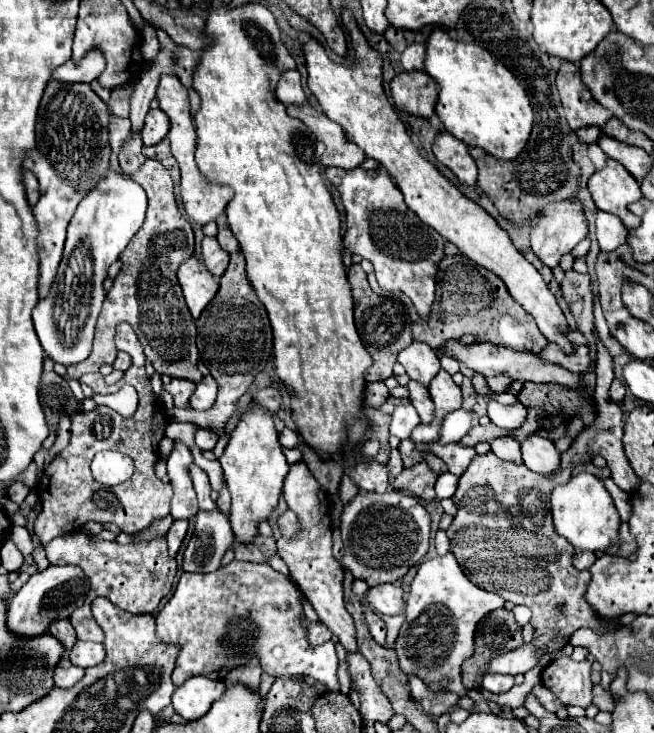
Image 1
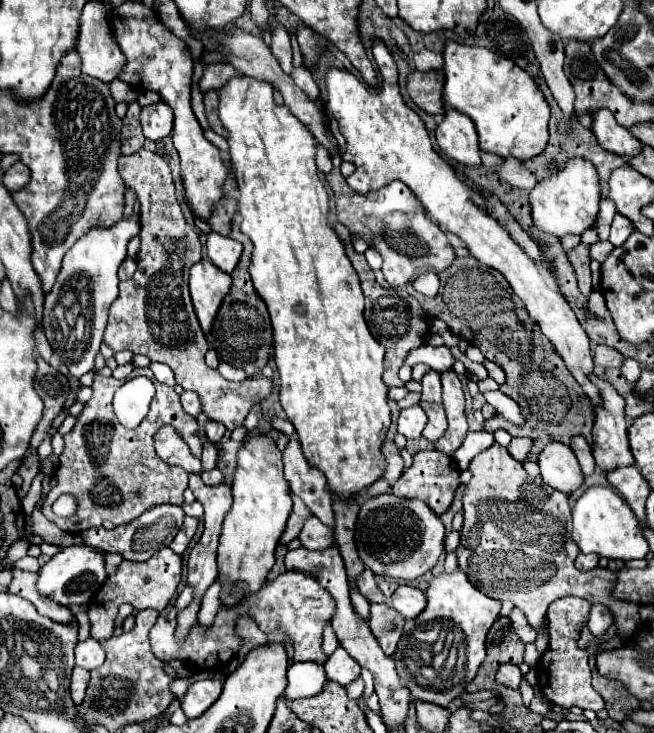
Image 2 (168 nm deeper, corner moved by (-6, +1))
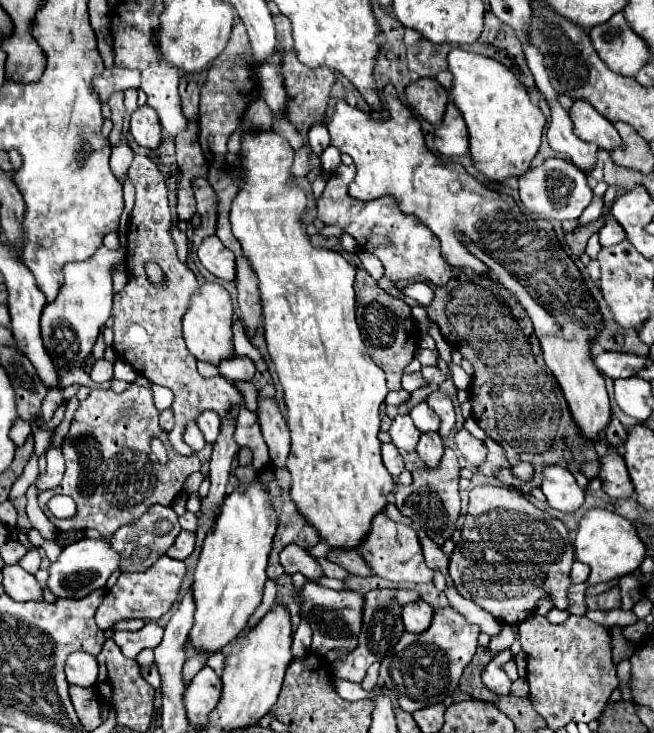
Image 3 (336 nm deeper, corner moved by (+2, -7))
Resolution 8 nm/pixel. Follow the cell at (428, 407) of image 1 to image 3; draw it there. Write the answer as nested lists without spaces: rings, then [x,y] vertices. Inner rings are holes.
[[[423,432],[417,442],[419,458],[429,466],[435,468],[443,456],[443,442],[437,432]]]

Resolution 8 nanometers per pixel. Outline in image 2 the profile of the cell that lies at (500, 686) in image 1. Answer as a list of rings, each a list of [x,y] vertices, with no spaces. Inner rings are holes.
[[[503,664],[497,670],[497,682],[503,686],[509,686],[509,688],[519,688],[521,678],[523,678],[523,674],[519,672],[519,666],[515,666],[515,664]]]

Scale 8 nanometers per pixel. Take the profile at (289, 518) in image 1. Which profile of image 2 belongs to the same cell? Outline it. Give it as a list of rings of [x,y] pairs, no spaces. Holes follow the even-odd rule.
[[[311,516],[305,522],[305,528],[301,530],[299,540],[309,550],[325,550],[325,548],[335,546],[335,532],[333,528],[327,528],[325,524],[321,524],[321,520]]]

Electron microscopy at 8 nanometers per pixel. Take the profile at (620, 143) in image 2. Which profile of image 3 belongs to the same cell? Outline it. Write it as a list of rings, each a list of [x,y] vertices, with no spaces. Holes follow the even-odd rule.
[[[577,100],[573,104],[569,116],[575,124],[577,138],[581,138],[583,142],[597,144],[601,150],[607,150],[607,152],[621,148],[621,138],[619,138],[615,126],[607,118],[597,114],[589,102]]]

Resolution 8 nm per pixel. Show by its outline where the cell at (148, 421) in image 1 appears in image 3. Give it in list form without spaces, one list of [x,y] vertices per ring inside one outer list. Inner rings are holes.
[[[131,384],[123,394],[113,390],[91,390],[87,400],[79,402],[75,418],[61,450],[65,456],[65,476],[59,486],[39,494],[39,506],[49,514],[47,502],[55,494],[67,494],[77,504],[77,514],[69,522],[53,522],[59,532],[95,528],[101,536],[111,536],[119,526],[131,524],[153,506],[171,506],[183,490],[183,482],[191,472],[199,470],[199,458],[177,456],[167,444],[169,462],[161,466],[149,450],[149,438],[159,436],[167,444],[167,432],[159,426],[159,410],[153,404],[151,388]],[[133,404],[133,414],[117,420],[117,408]]]

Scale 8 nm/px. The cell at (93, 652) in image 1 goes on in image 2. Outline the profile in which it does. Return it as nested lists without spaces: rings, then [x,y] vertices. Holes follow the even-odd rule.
[[[95,638],[79,642],[75,646],[75,664],[85,670],[95,670],[105,662],[105,650]]]

